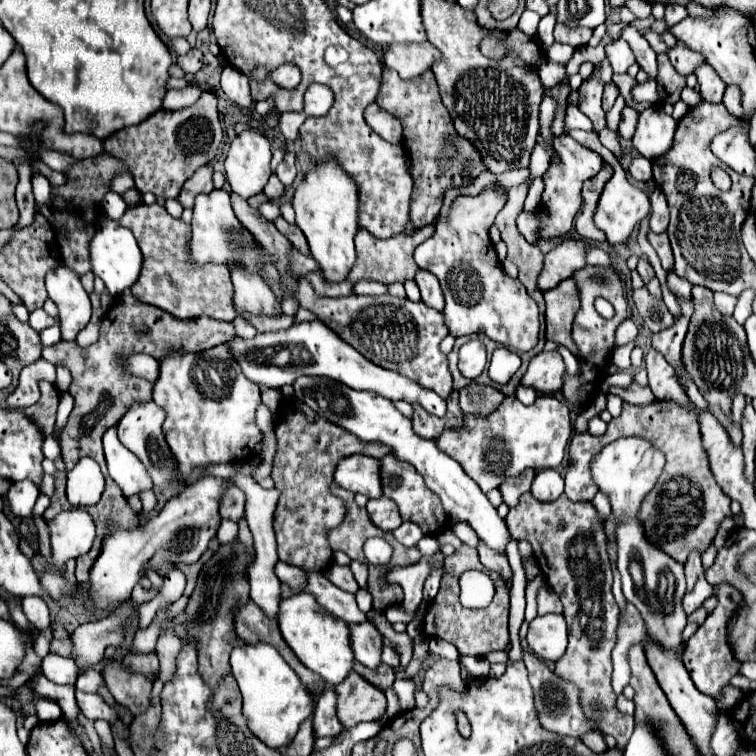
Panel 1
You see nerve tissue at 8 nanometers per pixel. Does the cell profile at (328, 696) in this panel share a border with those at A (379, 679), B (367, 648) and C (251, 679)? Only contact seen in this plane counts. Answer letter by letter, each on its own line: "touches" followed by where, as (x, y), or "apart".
A: apart
B: apart
C: touches (314, 707)

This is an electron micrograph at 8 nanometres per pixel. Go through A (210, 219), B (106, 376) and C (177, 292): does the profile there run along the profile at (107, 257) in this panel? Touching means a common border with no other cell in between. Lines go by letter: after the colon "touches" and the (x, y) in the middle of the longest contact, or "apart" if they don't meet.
A: apart
B: touches (122, 291)
C: touches (139, 249)

